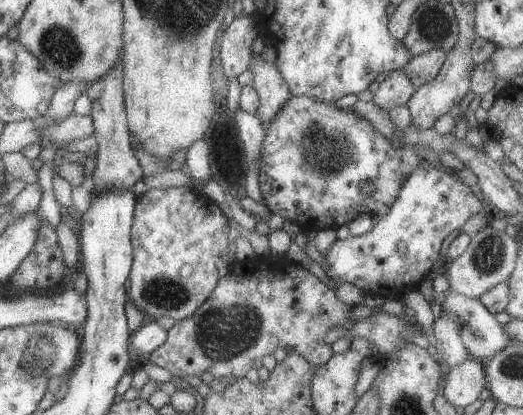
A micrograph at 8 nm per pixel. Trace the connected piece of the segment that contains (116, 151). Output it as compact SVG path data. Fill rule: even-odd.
M122 51L118 63L100 79L90 84L84 91L91 103L90 117L92 118L93 135L97 141L96 162L90 180L92 189L103 189L113 186L116 189L128 189L142 180L141 167L134 157L127 128L126 112L124 107L124 91L122 89Z

